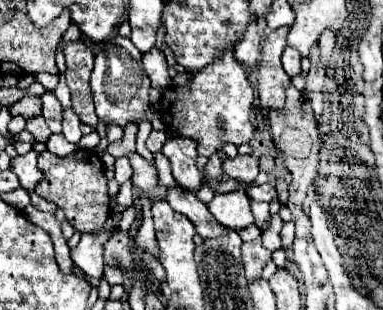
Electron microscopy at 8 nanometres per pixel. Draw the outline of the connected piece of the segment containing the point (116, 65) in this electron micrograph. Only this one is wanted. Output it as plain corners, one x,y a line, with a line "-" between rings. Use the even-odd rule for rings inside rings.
116,35
100,45
96,53
96,63
92,71
92,93
96,103
96,115
102,123
114,123
120,127
126,127
130,121
138,123
138,137
136,137
136,151
148,161
154,163
152,153
146,149
146,139
152,131
150,121
146,121
146,109
150,107
148,91
150,91
150,79
146,77
146,71
142,67
142,53
134,47
134,43
128,37

